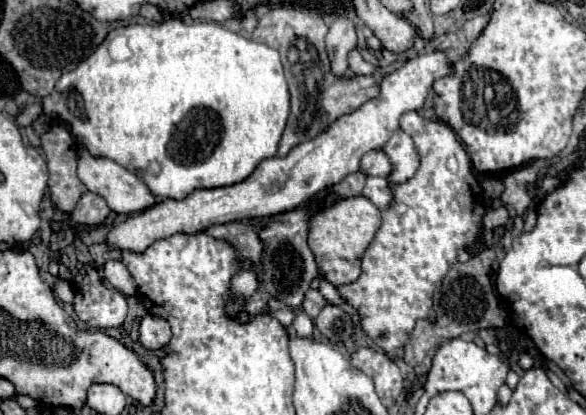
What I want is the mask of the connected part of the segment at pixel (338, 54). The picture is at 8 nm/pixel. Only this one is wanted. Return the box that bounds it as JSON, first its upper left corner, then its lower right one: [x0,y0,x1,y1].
[325,16,357,76]

